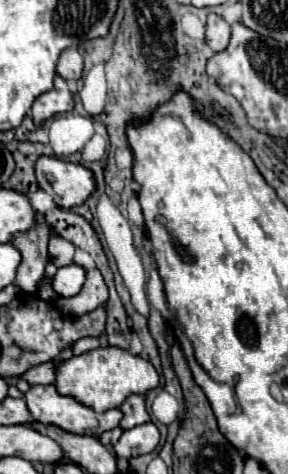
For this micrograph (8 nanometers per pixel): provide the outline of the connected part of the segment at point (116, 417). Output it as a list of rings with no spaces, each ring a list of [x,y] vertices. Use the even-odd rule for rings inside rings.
[[[35,385],[35,387],[31,387],[25,393],[25,401],[27,401],[27,407],[29,407],[35,421],[51,423],[51,425],[57,425],[57,427],[61,427],[61,429],[65,429],[69,433],[77,433],[77,435],[93,435],[93,433],[101,435],[101,433],[117,427],[121,417],[123,417],[121,409],[109,409],[105,413],[95,413],[93,409],[77,403],[75,399],[59,395],[53,385]]]

